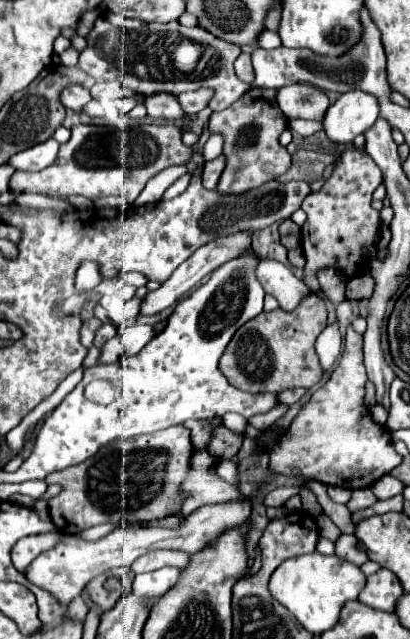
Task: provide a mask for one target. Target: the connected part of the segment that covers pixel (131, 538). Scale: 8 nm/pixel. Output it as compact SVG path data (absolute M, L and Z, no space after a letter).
M229 501L229 503L217 503L217 505L205 505L193 511L191 515L183 517L179 527L167 529L167 527L147 527L147 529L129 529L121 527L111 531L109 535L97 539L97 541L83 541L73 535L65 537L63 543L57 547L43 551L33 559L33 563L25 569L25 575L33 585L49 591L61 605L69 605L83 587L95 579L97 575L115 569L115 567L131 567L131 563L155 549L171 549L171 551L187 551L197 553L201 547L205 547L211 539L219 537L223 531L241 525L251 515L251 501Z

